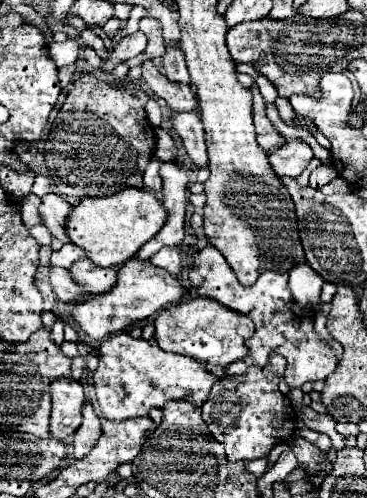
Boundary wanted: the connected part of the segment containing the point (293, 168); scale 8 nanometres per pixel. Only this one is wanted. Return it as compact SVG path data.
M294 139L294 141L288 141L284 143L278 151L270 153L268 159L270 159L270 165L272 169L282 177L282 175L288 175L288 177L298 177L306 165L310 163L310 159L314 157L312 149L308 143L300 141L300 139Z

